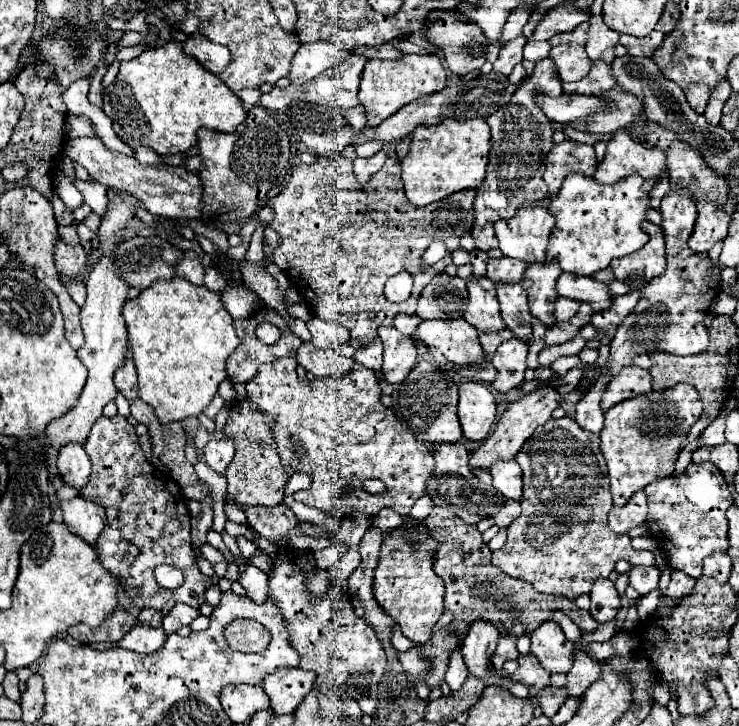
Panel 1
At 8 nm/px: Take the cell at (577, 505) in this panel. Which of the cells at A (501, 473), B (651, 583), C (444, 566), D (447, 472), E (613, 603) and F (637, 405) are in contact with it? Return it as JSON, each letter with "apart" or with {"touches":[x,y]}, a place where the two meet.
{"A":{"touches":[522,477]},"B":{"touches":[643,565]},"C":{"touches":[530,584]},"D":{"touches":[517,516]},"E":{"touches":[595,582]},"F":{"touches":[606,468]}}

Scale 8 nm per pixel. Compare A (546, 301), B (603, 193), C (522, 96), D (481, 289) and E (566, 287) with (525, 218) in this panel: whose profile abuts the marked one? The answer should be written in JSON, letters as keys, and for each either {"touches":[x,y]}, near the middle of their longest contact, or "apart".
{"A":{"touches":[536,264]},"B":{"touches":[550,233]},"C":{"touches":[509,219]},"D":"apart","E":"apart"}

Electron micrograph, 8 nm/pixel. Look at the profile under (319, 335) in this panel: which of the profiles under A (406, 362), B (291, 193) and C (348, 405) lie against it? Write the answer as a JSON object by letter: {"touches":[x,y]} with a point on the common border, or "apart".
{"A":"apart","B":{"touches":[331,321]},"C":"apart"}

